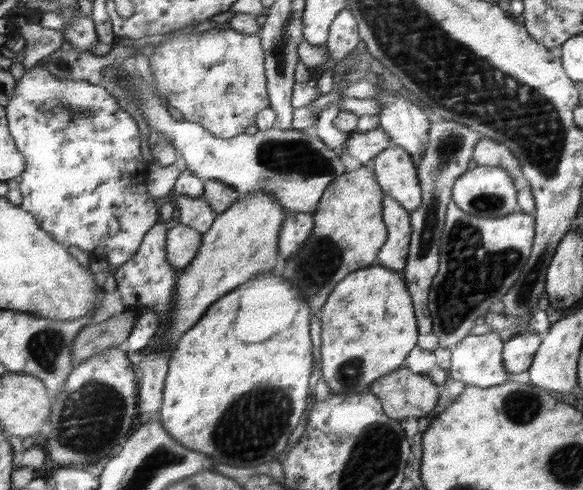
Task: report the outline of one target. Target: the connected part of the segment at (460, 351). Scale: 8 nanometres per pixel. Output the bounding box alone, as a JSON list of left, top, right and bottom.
[449,331,510,388]

